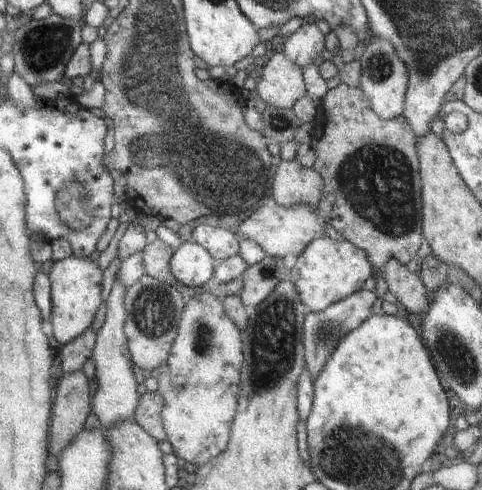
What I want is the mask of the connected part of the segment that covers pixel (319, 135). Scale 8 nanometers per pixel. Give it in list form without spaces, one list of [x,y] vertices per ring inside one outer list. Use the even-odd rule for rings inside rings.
[[[340,84],[327,91],[324,108],[318,112],[318,117],[312,124],[309,145],[317,155],[312,168],[323,176],[323,182],[326,184],[317,207],[318,215],[324,223],[332,225],[344,240],[350,240],[365,251],[377,269],[374,276],[374,291],[378,298],[382,298],[389,290],[385,275],[382,273],[387,263],[394,259],[406,266],[408,261],[416,259],[416,251],[422,245],[422,241],[425,241],[420,231],[422,201],[416,157],[417,135],[403,115],[389,120],[381,118],[371,107],[370,100],[360,87],[348,87],[346,84]]]

